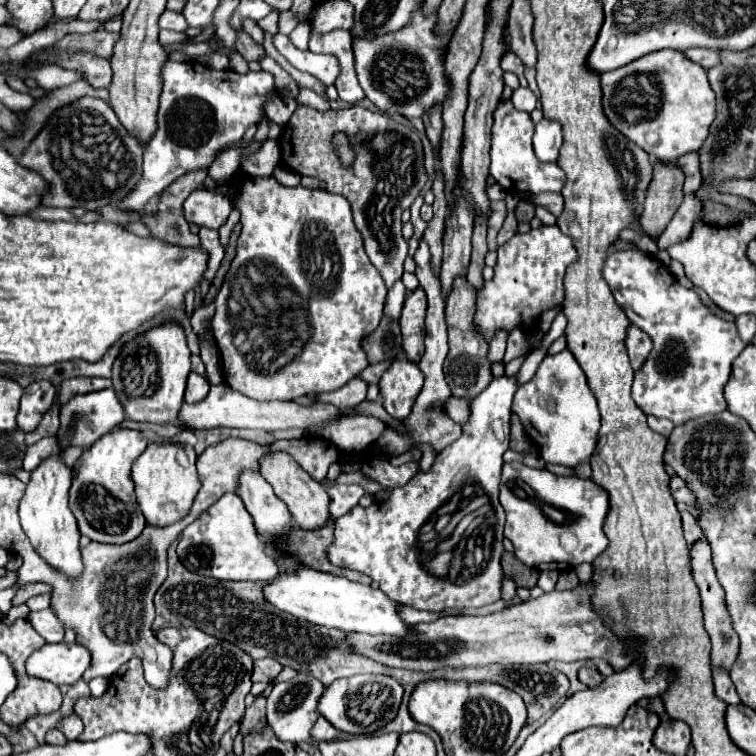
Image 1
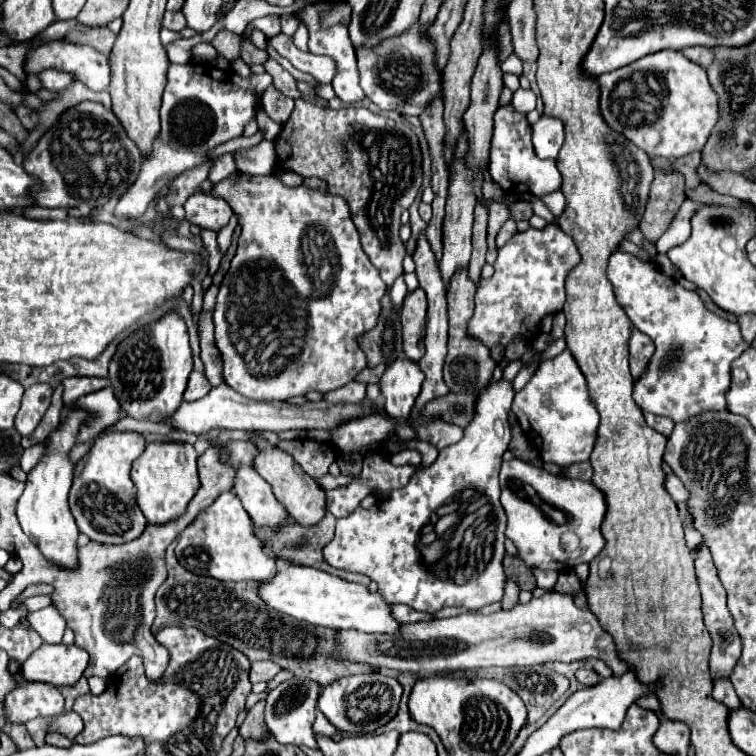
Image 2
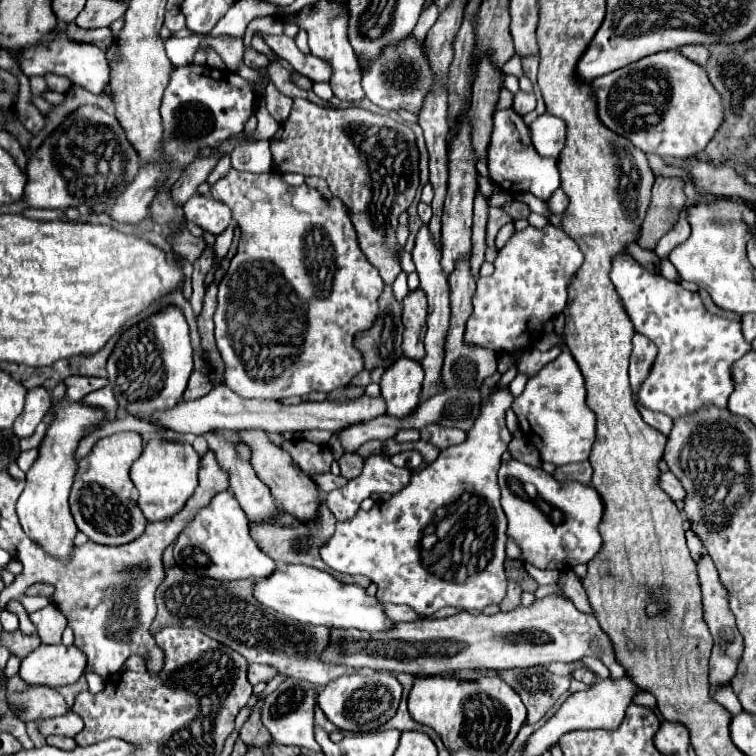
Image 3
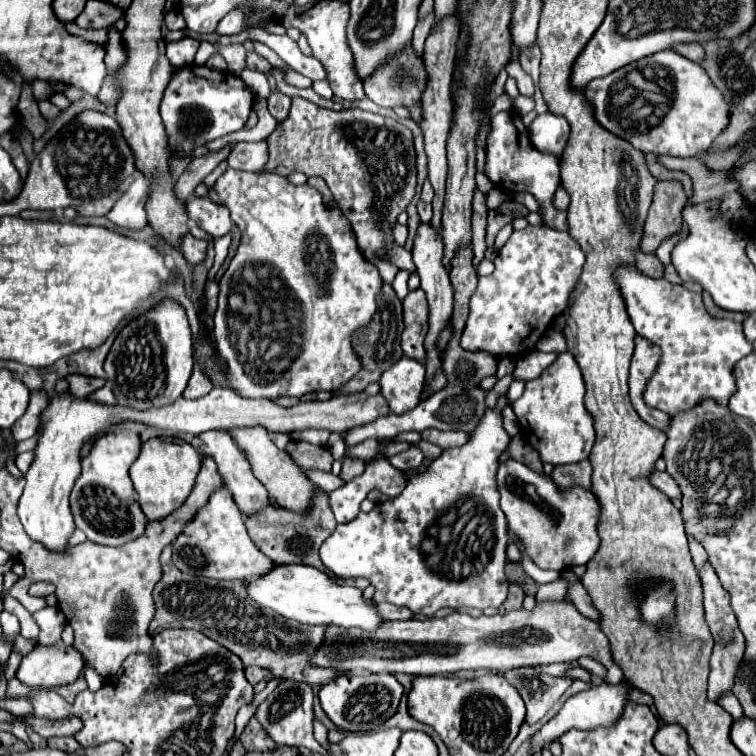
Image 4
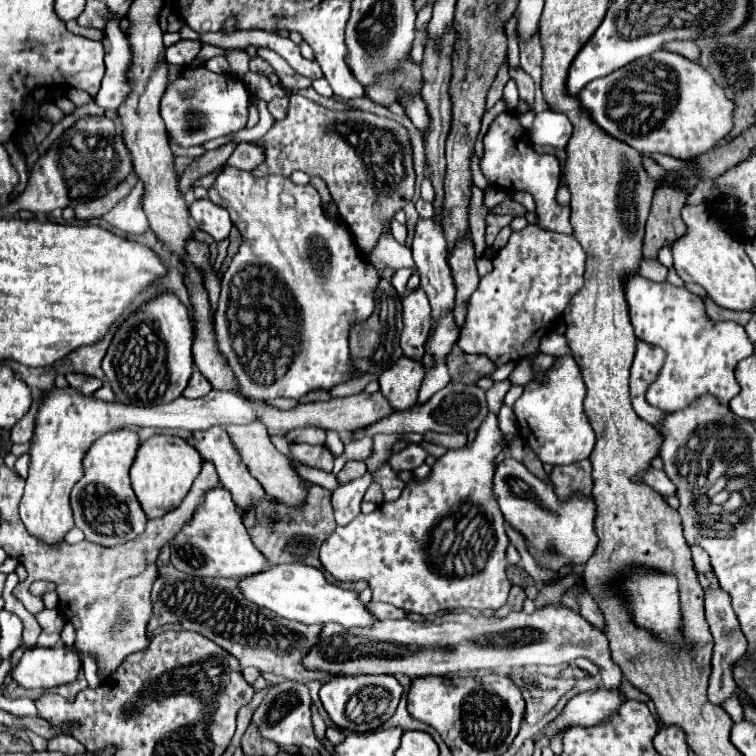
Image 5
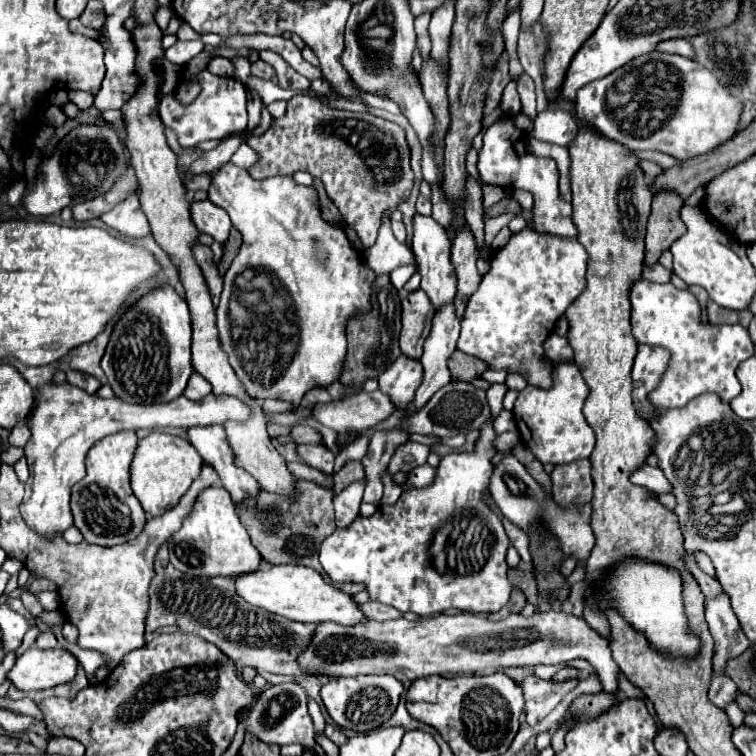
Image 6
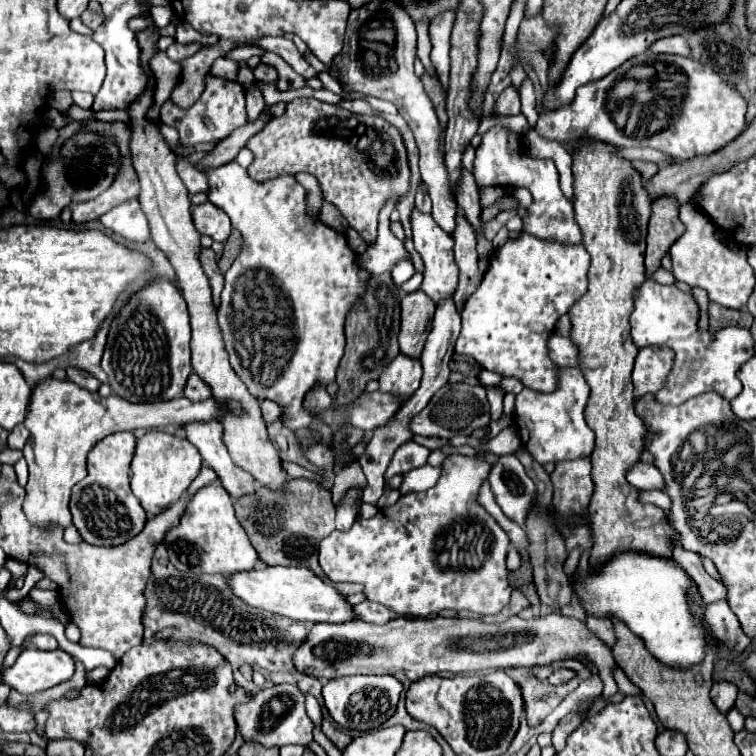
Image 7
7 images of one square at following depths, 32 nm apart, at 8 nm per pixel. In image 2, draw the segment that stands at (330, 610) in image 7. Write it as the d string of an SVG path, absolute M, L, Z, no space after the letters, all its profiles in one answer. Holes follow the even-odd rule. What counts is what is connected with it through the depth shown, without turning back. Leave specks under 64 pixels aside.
M282 564L274 578L268 582L260 582L258 586L260 600L272 606L274 610L280 610L282 614L288 614L300 622L308 622L314 626L326 626L332 630L360 630L360 632L398 632L400 624L392 618L388 604L378 592L368 592L366 586L346 582L342 578L336 578L328 572L308 568L308 566L296 566L296 564Z

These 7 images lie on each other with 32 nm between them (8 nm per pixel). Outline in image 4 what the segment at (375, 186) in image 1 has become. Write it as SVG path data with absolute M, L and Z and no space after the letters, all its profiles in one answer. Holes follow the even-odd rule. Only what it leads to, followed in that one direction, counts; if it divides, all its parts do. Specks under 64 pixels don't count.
M294 96L288 118L278 122L276 130L266 138L266 144L268 144L268 162L262 172L274 172L280 176L288 176L294 170L300 170L306 176L324 178L336 204L340 206L340 210L344 212L344 216L348 218L356 234L358 248L368 258L368 262L372 262L380 270L382 280L390 284L398 268L386 260L380 260L376 252L384 240L392 240L392 224L396 222L396 216L414 198L416 154L414 154L414 144L412 144L412 132L392 118L384 118L384 116L378 116L378 114L372 114L360 108L348 108L348 110L336 112L336 110L320 108L314 102L304 100L300 96Z

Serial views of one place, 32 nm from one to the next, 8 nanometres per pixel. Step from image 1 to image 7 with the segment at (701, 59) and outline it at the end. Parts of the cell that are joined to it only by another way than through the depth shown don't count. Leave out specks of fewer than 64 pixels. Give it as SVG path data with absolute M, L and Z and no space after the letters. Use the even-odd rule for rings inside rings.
M672 36L672 38L662 38L660 42L654 42L650 46L652 52L658 52L658 54L678 54L678 56L688 56L690 54L690 46L688 42L684 40L684 36Z

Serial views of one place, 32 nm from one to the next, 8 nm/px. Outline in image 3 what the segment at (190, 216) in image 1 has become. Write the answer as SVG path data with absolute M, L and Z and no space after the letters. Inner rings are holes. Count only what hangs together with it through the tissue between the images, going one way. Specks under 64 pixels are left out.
M194 194L184 204L184 214L186 214L186 220L196 222L202 230L214 236L222 234L230 226L230 220L232 220L228 206L200 194Z

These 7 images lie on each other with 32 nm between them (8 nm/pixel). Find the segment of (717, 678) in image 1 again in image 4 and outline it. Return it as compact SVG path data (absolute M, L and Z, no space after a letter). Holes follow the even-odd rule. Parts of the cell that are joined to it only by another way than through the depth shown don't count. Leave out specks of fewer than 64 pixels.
M730 692L730 694L724 694L718 704L720 704L734 720L736 720L736 718L742 718L742 706L740 706L738 698L736 698L732 692Z

